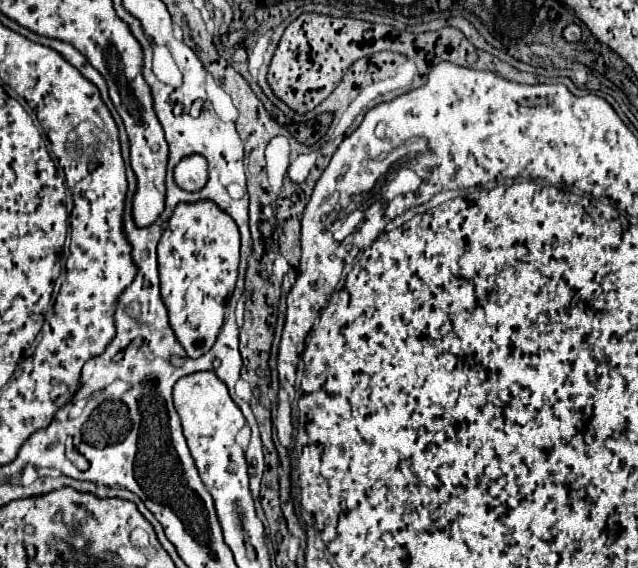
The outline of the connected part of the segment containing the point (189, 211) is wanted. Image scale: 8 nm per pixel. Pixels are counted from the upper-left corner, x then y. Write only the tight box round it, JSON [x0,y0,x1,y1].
[158,200,240,358]

